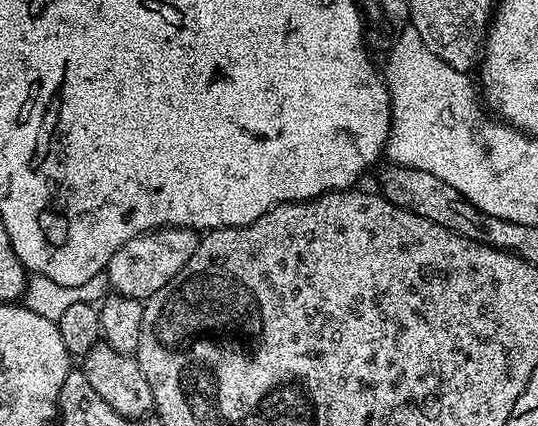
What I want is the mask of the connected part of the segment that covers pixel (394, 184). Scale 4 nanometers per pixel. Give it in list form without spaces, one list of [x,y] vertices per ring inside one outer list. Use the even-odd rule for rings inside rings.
[[[392,164],[381,174],[380,188],[379,191],[384,199],[389,200],[390,203],[410,210],[430,222],[438,222],[438,226],[446,226],[446,230],[473,238],[481,235],[482,213],[461,192],[454,190],[450,182],[442,182],[442,178],[434,178],[434,174],[426,174],[426,170],[414,170],[403,168],[400,164]]]

